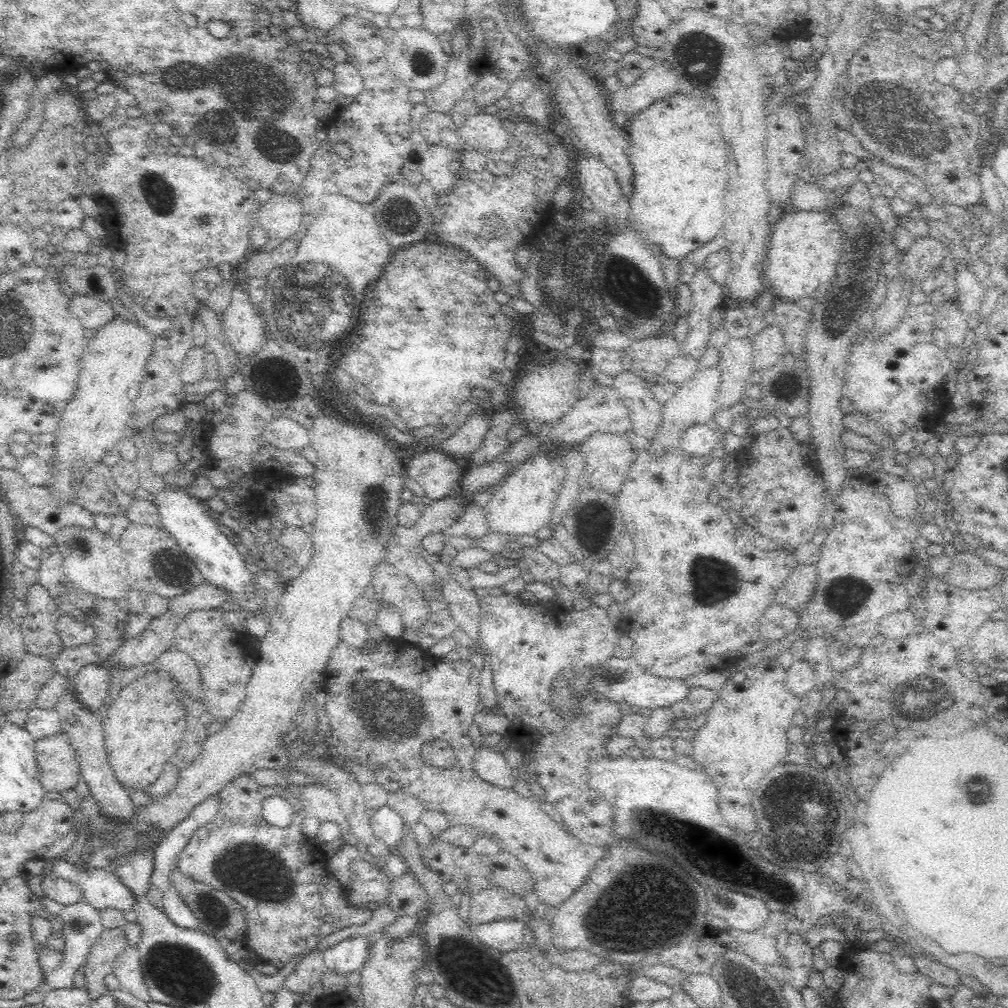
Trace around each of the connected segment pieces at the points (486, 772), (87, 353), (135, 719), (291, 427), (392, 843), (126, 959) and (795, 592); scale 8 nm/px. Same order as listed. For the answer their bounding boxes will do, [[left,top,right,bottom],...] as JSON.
[[473,747,516,789],[46,314,155,505],[102,668,193,792],[262,415,310,451],[371,805,406,850],[112,946,151,1002],[774,564,818,611]]

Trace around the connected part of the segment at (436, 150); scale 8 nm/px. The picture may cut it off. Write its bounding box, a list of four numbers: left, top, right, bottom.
[417,145,458,195]

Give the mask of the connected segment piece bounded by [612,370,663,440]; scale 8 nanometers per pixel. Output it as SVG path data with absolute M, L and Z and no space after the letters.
M627 370L614 377L612 386L624 397L634 433L648 440L654 438L663 422L663 407L654 399L649 386Z

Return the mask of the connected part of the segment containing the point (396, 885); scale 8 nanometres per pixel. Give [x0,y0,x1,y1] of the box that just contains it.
[388,871,429,917]

